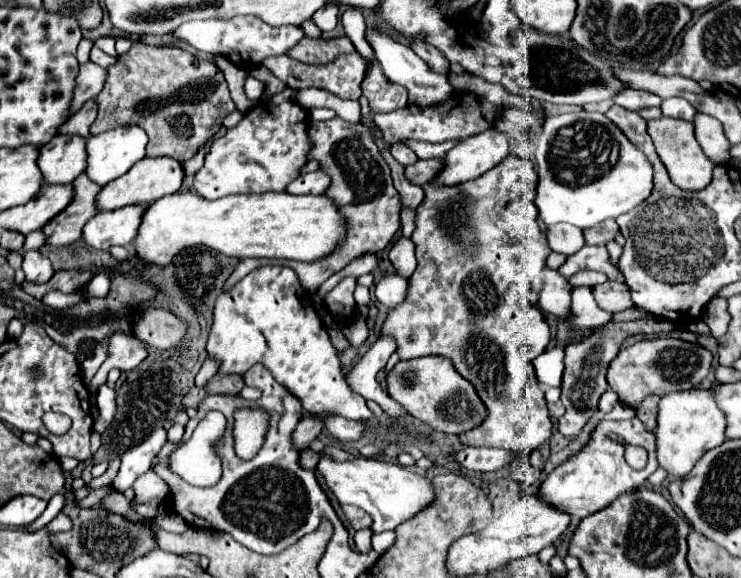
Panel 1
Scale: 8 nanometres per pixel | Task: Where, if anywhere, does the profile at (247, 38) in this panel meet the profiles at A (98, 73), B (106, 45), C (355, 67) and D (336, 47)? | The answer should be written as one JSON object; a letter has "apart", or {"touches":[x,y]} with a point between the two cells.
{"A":"apart","B":"apart","C":{"touches":[273,55]},"D":{"touches":[295,44]}}

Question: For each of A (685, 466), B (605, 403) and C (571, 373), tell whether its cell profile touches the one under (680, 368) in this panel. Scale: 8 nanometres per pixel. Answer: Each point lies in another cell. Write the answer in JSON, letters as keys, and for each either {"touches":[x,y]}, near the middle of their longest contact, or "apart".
{"A":{"touches":[679,390]},"B":{"touches":[614,392]},"C":{"touches":[608,367]}}

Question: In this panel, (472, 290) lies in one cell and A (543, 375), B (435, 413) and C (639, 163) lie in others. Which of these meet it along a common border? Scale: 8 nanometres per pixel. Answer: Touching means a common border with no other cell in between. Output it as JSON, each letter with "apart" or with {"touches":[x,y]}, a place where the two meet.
{"A":{"touches":[535,370]},"B":{"touches":[460,376]},"C":{"touches":[535,194]}}

